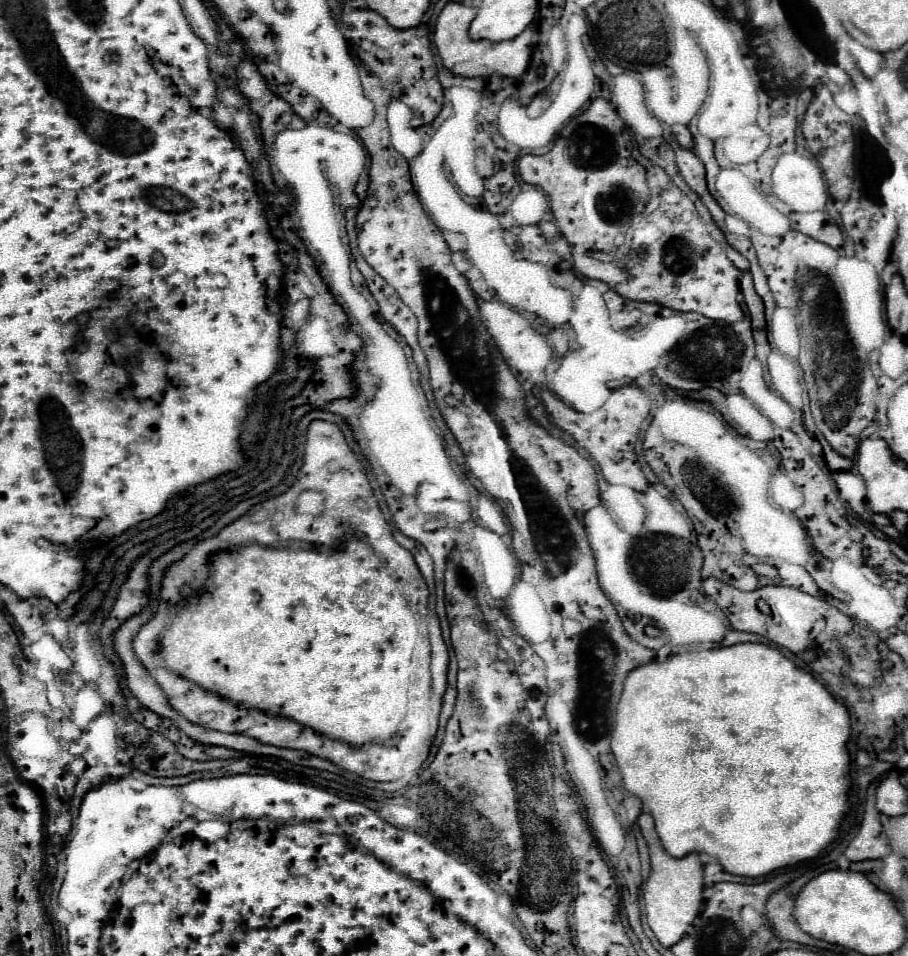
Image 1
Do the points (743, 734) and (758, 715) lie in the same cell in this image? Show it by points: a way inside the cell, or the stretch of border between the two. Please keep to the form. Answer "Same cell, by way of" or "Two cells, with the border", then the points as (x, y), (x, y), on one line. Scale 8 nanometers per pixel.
Same cell, by way of (751, 725)

